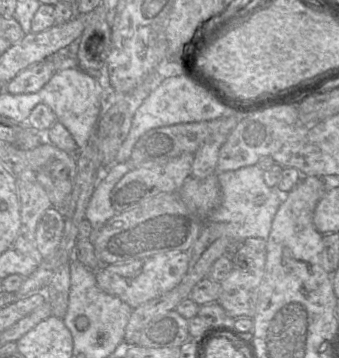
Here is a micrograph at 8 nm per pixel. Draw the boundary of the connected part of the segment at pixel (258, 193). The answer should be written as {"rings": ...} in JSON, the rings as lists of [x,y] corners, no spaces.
{"rings":[[[258,165],[245,166],[233,171],[218,172],[221,198],[218,206],[207,216],[206,223],[226,223],[227,235],[231,242],[246,238],[267,239],[272,221],[280,207],[283,195],[276,188],[269,187],[264,180],[264,171]]]}

